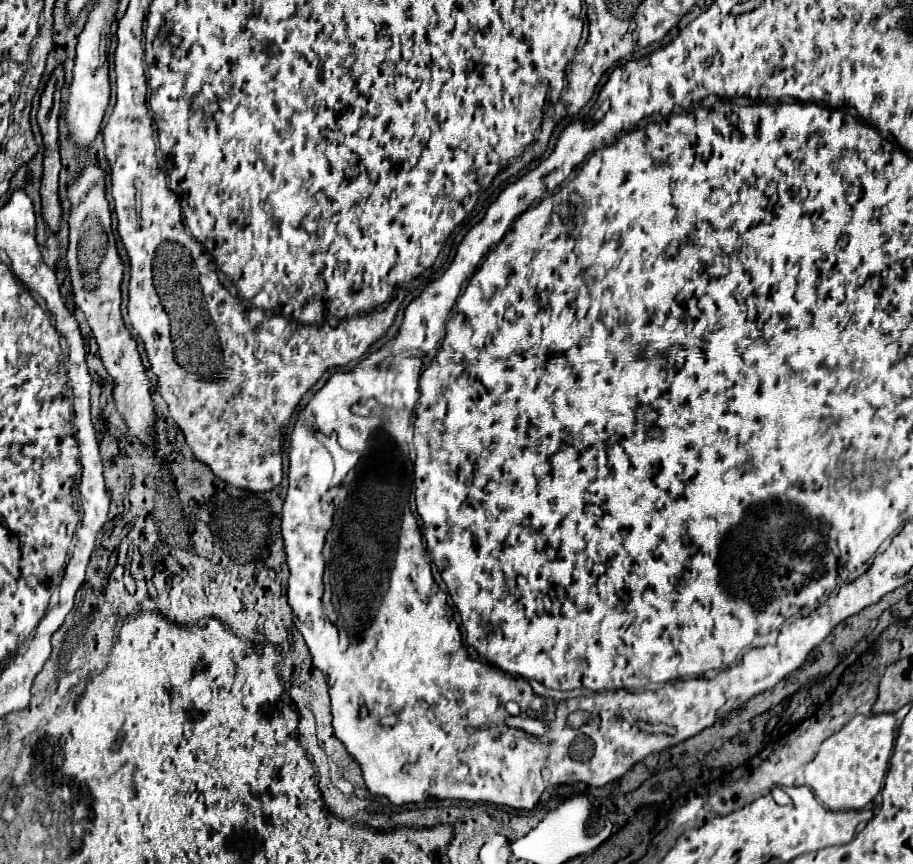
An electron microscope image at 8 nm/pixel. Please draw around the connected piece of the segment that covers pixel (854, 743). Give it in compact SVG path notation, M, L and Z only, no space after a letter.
M857 714L857 716L853 716L839 732L831 734L831 736L821 744L817 756L805 766L805 782L807 782L807 786L811 786L811 790L815 792L815 796L821 800L821 804L823 804L825 808L829 808L829 810L861 810L861 808L865 808L865 806L877 796L877 792L881 790L883 776L885 776L885 772L887 772L889 758L891 758L891 752L893 752L893 744L895 744L895 716L893 716L893 714L871 714L871 716L867 716L867 718L865 718L863 714Z

